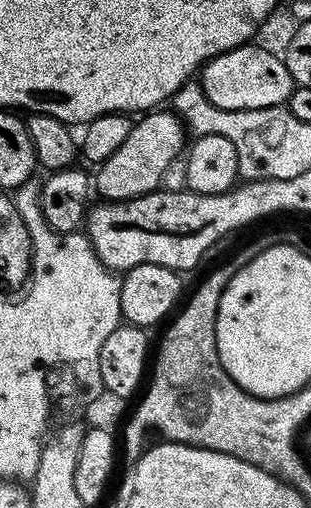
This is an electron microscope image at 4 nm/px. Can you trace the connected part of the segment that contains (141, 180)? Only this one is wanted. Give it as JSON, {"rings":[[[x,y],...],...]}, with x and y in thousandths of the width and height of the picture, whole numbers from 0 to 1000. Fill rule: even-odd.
{"rings":[[[495,215],[457,224],[431,240],[421,262],[408,262],[408,278],[395,278],[395,285],[383,285],[383,293],[370,293],[370,301],[357,301],[357,309],[344,309],[344,317],[309,331],[309,382],[315,376],[328,394],[379,400],[508,374],[537,325],[550,325],[550,317],[572,313],[598,295],[595,266],[601,268],[595,244],[553,217]]]}

